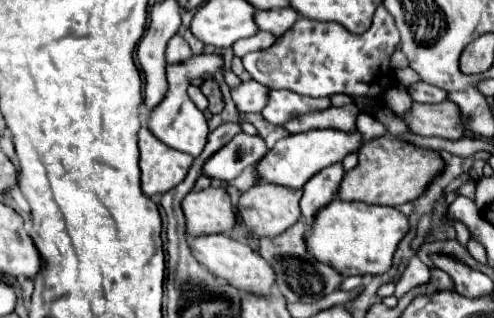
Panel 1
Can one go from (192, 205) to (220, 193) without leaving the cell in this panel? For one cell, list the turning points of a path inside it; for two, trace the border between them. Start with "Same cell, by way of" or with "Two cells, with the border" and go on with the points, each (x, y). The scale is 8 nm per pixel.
Same cell, by way of (207, 208)

